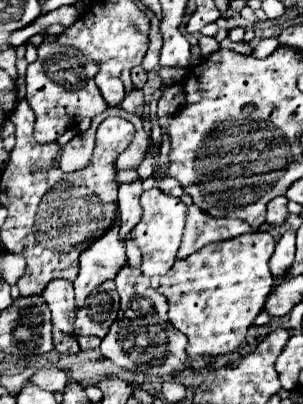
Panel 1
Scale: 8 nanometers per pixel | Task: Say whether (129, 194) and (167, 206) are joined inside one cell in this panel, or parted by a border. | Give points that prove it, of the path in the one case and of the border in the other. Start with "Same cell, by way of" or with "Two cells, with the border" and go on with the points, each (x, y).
Two cells, with the border (130, 237), (131, 232), (140, 223), (141, 216), (143, 215), (140, 203), (143, 191)

